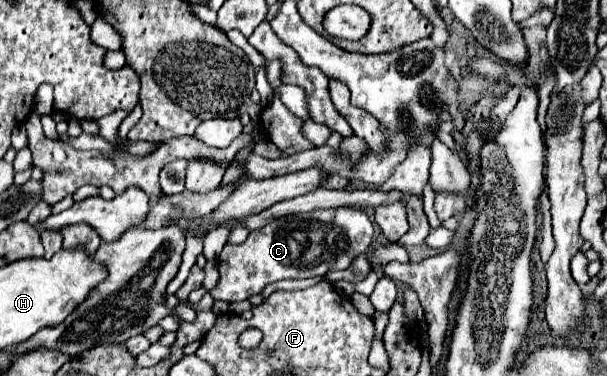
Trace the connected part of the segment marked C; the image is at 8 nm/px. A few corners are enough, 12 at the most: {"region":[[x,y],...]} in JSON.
{"region":[[355,207],[281,217],[219,255],[215,301],[347,269],[373,223]]}

